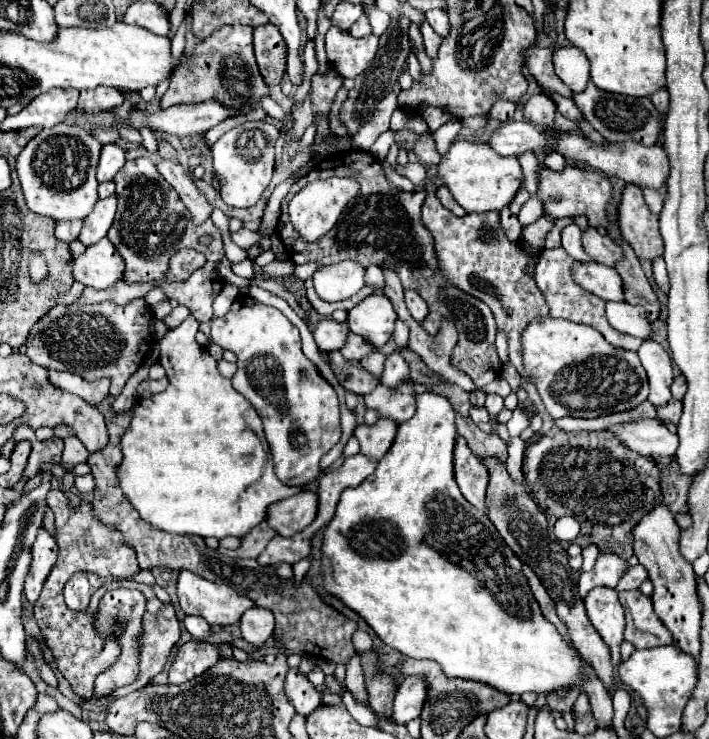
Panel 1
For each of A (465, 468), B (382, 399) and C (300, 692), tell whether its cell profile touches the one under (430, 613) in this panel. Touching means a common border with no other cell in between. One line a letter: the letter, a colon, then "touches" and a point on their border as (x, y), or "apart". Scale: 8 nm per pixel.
A: touches (458, 485)
B: touches (414, 411)
C: apart

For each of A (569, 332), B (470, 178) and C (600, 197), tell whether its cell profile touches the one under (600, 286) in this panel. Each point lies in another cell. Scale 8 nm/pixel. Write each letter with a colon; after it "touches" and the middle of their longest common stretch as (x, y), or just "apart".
A: apart
B: apart
C: apart

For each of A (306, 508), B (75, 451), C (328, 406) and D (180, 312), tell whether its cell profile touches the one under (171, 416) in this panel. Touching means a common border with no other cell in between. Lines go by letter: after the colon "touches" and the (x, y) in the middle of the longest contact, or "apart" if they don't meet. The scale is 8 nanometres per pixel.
A: touches (279, 500)
B: apart
C: touches (264, 436)
D: touches (180, 323)

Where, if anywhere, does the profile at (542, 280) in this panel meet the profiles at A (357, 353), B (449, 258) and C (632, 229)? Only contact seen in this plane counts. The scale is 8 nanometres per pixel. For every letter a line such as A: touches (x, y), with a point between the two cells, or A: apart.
A: apart
B: touches (542, 293)
C: apart

